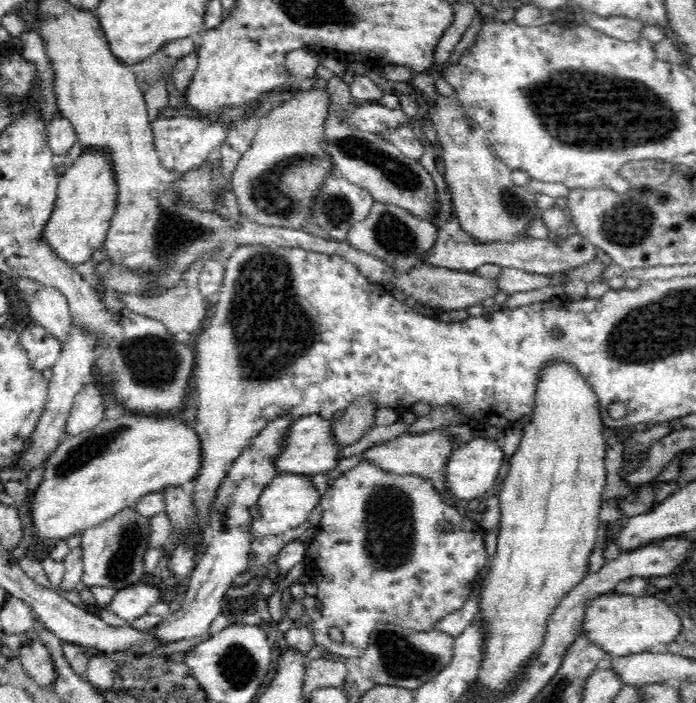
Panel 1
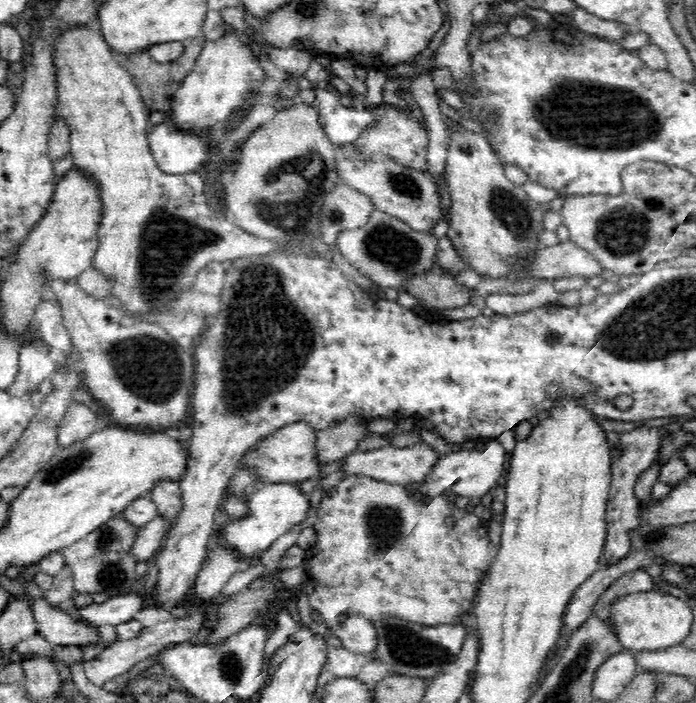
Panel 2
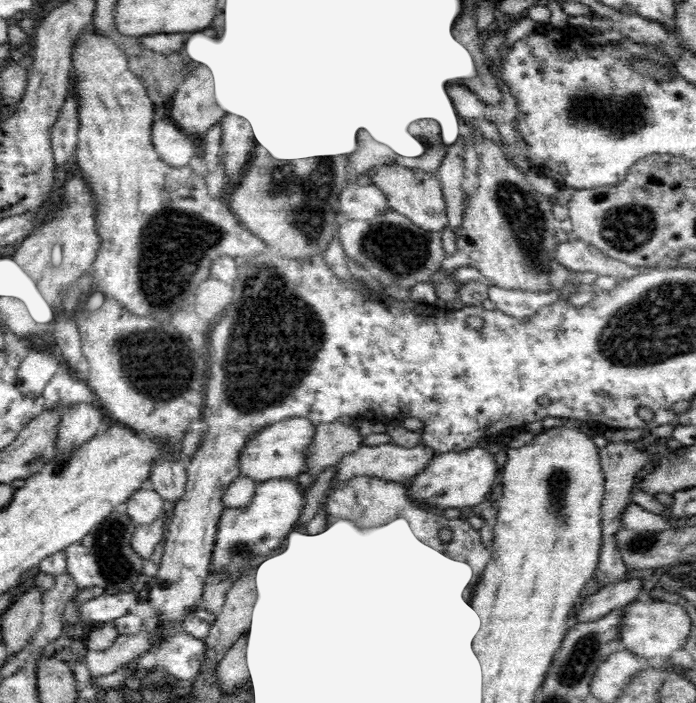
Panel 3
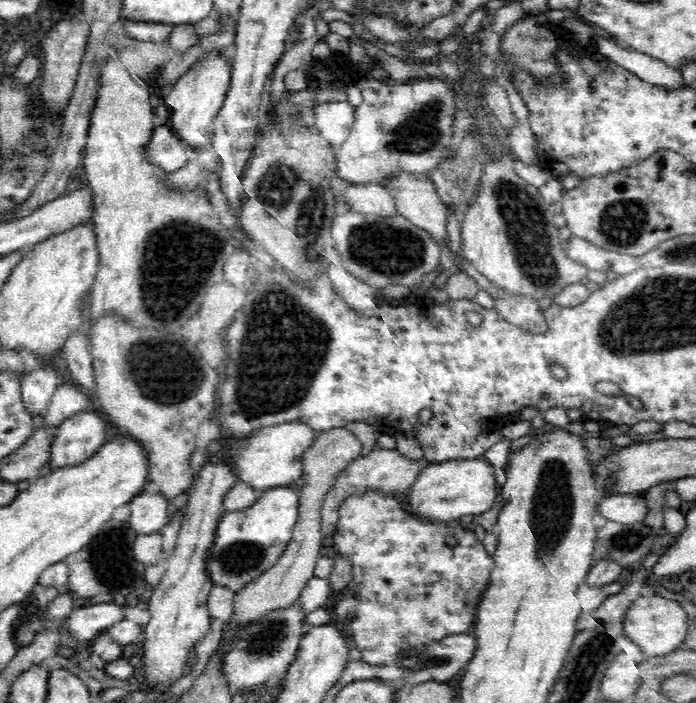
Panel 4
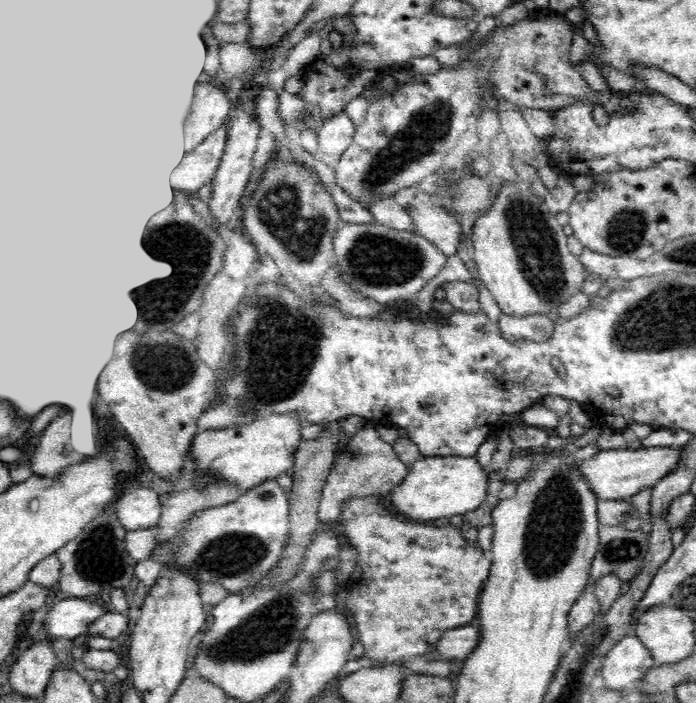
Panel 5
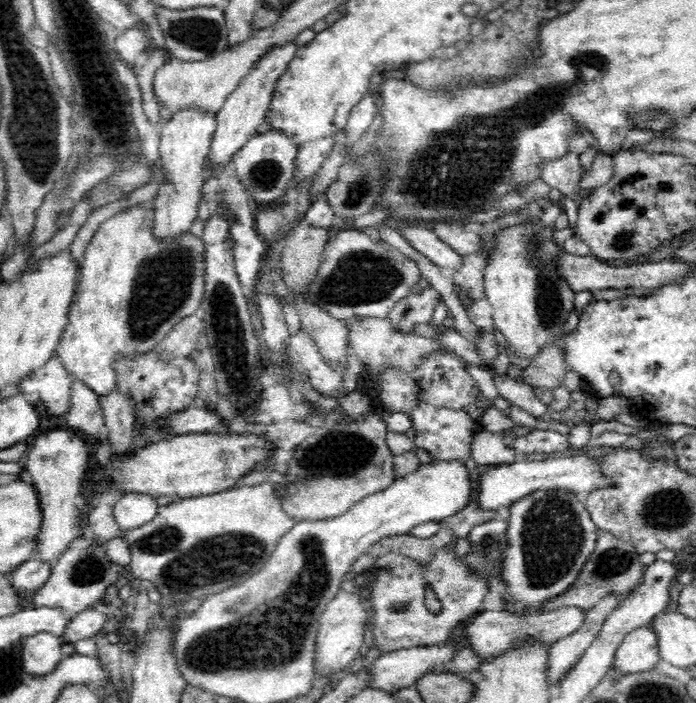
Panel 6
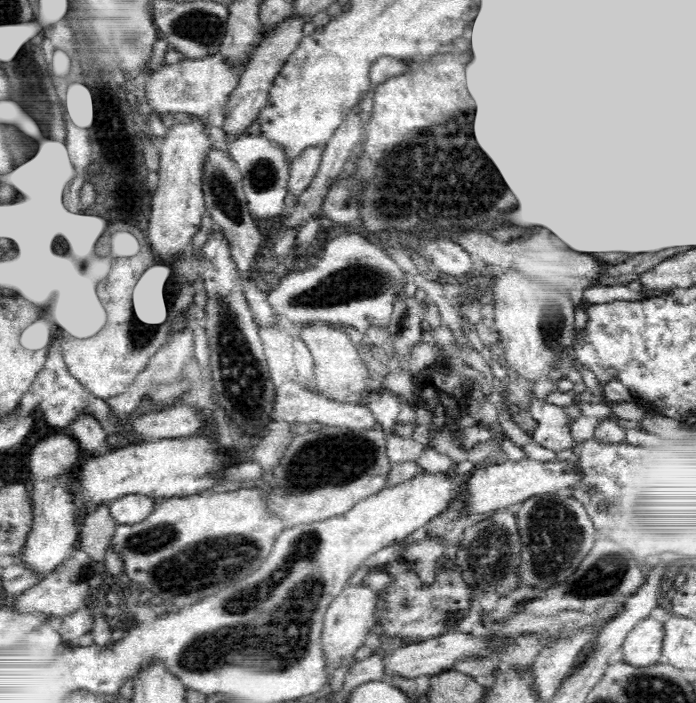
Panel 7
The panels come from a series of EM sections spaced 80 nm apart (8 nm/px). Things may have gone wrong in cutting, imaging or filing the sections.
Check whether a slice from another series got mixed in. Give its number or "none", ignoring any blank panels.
none

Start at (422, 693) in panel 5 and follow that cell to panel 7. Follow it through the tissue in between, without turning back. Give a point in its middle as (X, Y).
(452, 694)

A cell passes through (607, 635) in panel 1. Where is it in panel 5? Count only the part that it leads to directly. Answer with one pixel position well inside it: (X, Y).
(670, 635)

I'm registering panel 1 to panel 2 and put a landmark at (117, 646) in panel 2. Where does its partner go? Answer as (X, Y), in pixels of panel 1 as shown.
(123, 640)

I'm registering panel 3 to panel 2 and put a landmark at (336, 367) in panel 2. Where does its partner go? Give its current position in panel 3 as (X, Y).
(342, 361)

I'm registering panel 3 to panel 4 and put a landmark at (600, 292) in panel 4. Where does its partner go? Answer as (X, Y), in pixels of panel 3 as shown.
(605, 298)

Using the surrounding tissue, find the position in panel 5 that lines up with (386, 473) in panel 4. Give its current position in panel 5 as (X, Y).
(381, 467)

